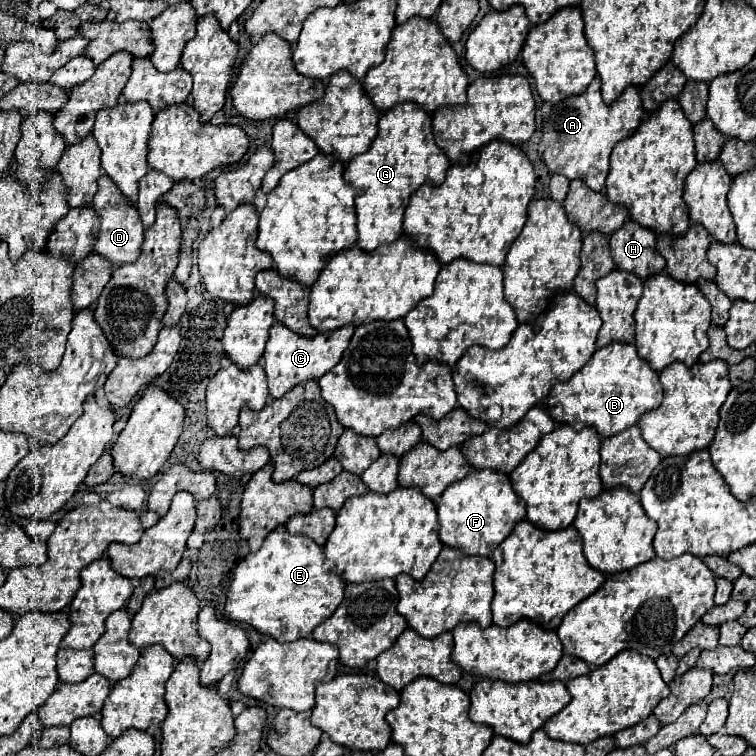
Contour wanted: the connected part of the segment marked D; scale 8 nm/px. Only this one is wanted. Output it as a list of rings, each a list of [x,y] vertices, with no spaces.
[[[101,177],[99,179],[99,189],[93,197],[93,209],[95,213],[101,217],[99,223],[99,235],[95,239],[93,245],[93,253],[105,257],[111,265],[119,267],[119,265],[127,265],[131,261],[137,261],[139,251],[141,251],[141,243],[143,243],[143,225],[139,219],[139,213],[135,207],[131,207],[119,193],[119,189],[113,185],[113,181],[109,181],[109,177]]]

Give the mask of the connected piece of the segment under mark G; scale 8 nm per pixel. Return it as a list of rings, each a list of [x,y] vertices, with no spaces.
[[[409,103],[395,105],[391,111],[385,111],[379,119],[379,133],[377,133],[375,141],[371,143],[369,151],[353,157],[353,161],[347,163],[345,173],[343,173],[345,181],[353,189],[359,189],[359,191],[355,191],[355,213],[357,213],[357,231],[359,231],[357,247],[361,247],[363,251],[375,251],[383,243],[397,241],[403,233],[401,225],[403,225],[403,215],[405,215],[409,197],[423,183],[441,185],[449,165],[451,165],[449,159],[445,157],[445,153],[437,147],[437,143],[433,139],[431,117],[425,111],[421,111],[417,105],[409,105]]]

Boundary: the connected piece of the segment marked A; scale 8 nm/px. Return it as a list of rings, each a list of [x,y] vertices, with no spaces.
[[[595,77],[583,95],[569,97],[551,109],[541,137],[545,145],[545,163],[553,173],[561,173],[569,181],[583,179],[593,191],[603,191],[613,147],[625,137],[633,135],[643,117],[645,111],[641,107],[637,87],[627,87],[613,105],[607,105],[601,97],[599,77]]]

